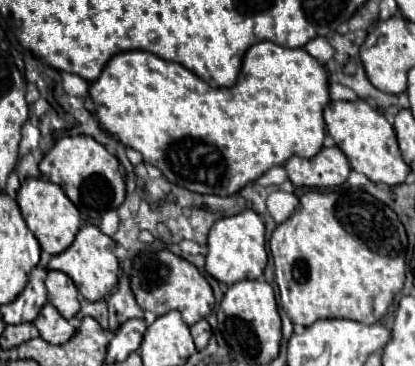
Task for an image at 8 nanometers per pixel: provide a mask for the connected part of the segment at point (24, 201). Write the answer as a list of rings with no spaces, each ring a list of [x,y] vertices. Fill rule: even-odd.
[[[27,178],[17,192],[17,204],[21,208],[21,214],[23,214],[29,230],[37,238],[41,250],[45,250],[51,256],[57,256],[71,246],[71,242],[75,240],[75,236],[79,232],[81,216],[79,216],[79,210],[75,208],[75,204],[63,194],[63,190],[59,186],[55,186],[49,180],[43,180],[43,178]]]

